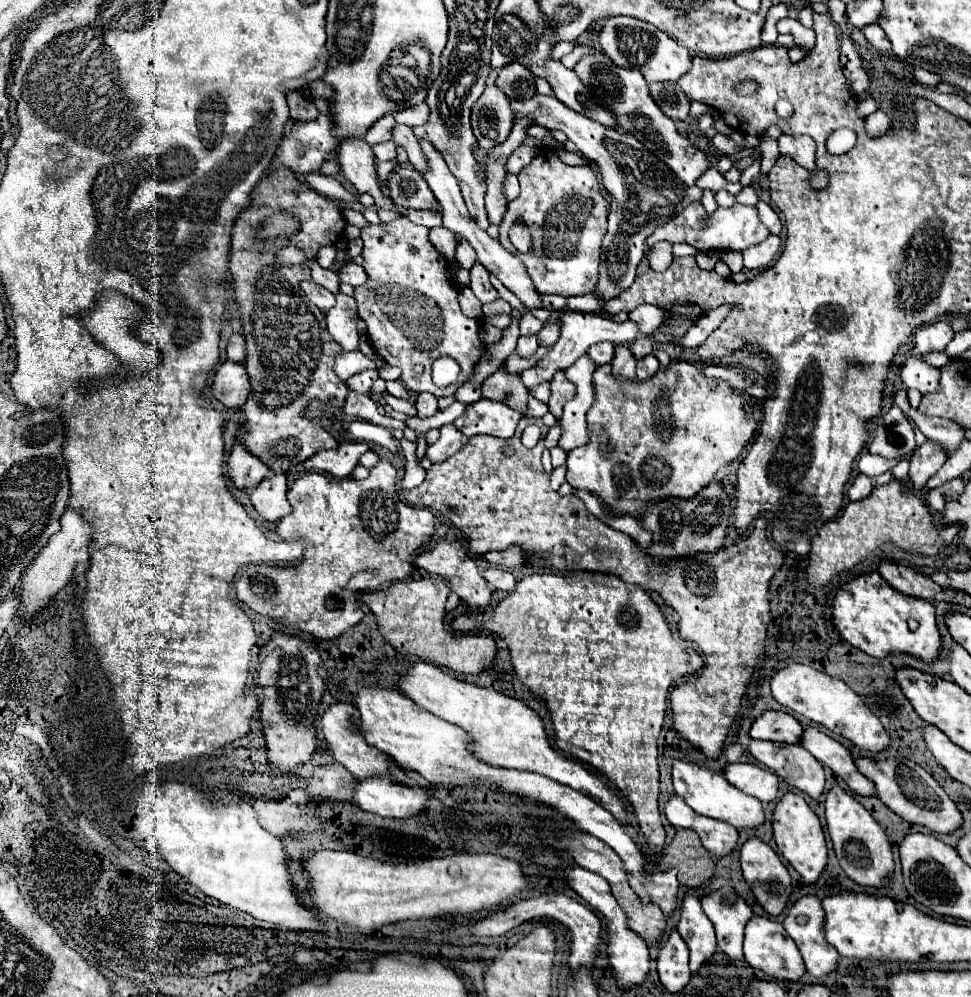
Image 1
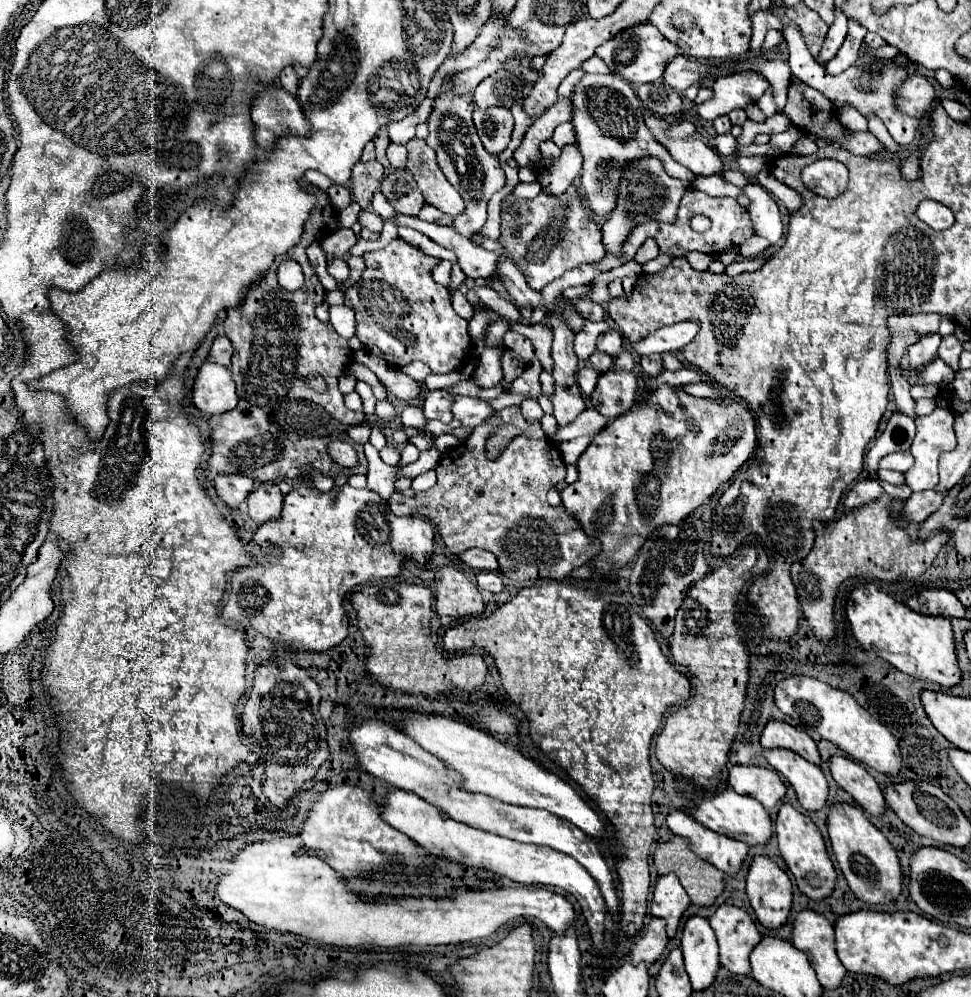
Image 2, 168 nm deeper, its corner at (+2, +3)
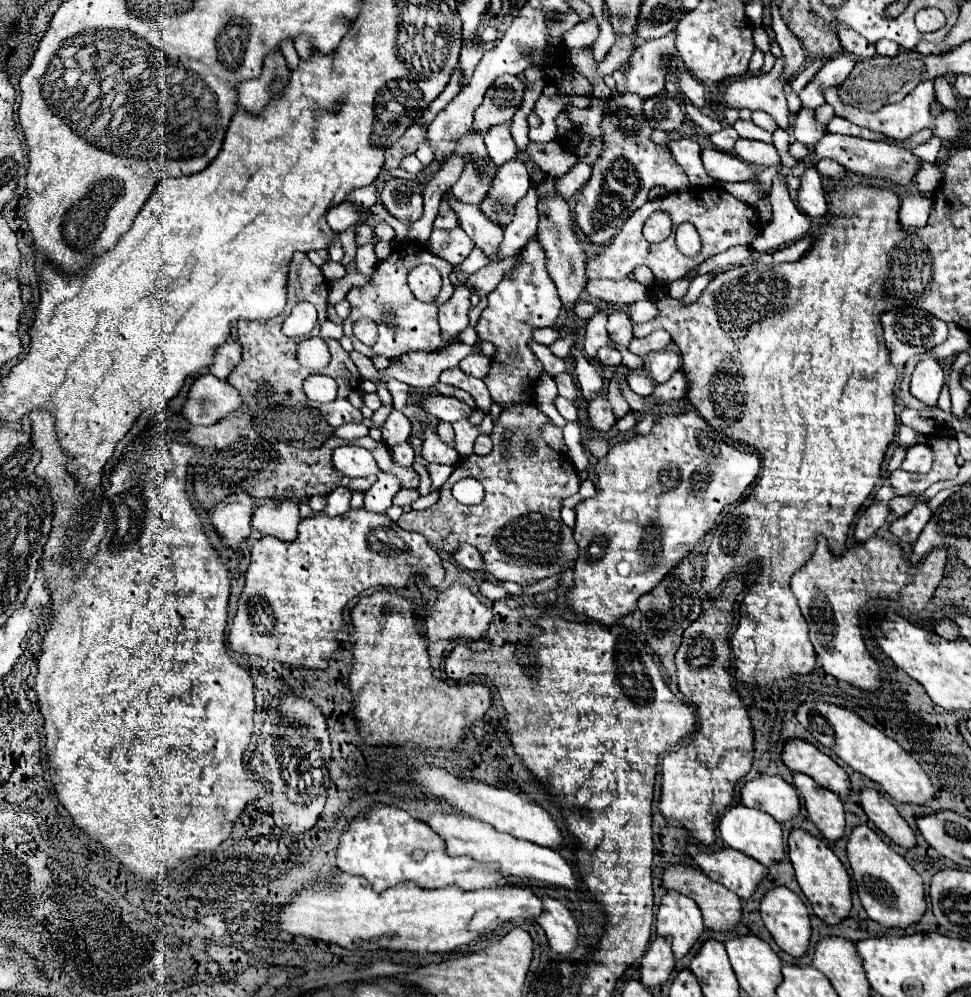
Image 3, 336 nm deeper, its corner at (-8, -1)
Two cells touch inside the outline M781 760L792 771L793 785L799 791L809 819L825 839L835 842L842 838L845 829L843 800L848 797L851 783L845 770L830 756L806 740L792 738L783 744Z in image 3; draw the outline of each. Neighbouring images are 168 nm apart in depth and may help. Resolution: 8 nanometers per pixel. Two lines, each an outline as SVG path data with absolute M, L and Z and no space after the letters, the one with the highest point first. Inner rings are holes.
M792 738L783 744L781 760L793 772L802 772L816 780L819 786L839 794L841 801L848 797L851 783L845 770L830 756L806 740Z
M793 772L793 785L799 791L809 819L825 839L835 842L842 838L845 829L845 809L839 794L819 786L814 778L802 772Z

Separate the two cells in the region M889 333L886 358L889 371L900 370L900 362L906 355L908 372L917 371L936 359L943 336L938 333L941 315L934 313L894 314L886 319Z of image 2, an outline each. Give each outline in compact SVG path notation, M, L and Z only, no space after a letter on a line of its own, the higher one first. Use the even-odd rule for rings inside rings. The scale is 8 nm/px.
M934 313L894 314L886 319L889 333L886 358L889 371L900 370L908 347L923 336L937 334L941 315Z
M940 333L923 336L908 347L906 357L908 360L908 372L917 371L936 359L940 347Z

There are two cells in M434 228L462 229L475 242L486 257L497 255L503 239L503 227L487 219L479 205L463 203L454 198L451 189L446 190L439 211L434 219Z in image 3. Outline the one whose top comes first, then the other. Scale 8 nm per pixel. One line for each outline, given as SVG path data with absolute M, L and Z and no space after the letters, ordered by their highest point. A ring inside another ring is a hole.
M451 189L446 190L444 198L456 214L458 228L470 236L475 242L475 247L480 248L486 257L497 255L504 228L487 219L486 215L480 211L479 205L463 203L455 199Z
M443 199L440 202L439 211L434 219L434 228L438 229L457 229L459 227L456 214L450 205L447 203L447 199Z

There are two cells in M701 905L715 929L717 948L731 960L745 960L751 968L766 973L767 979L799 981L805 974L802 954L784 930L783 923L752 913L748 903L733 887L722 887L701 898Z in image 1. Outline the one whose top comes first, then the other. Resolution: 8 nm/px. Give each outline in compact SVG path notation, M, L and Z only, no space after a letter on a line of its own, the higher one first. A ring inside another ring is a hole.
M722 887L701 898L701 905L715 929L717 948L731 960L744 960L745 927L752 909L733 887Z
M753 914L745 927L743 942L743 957L751 968L760 969L766 973L767 979L799 981L805 974L805 963L802 954L793 940L784 930L783 923L767 916Z

